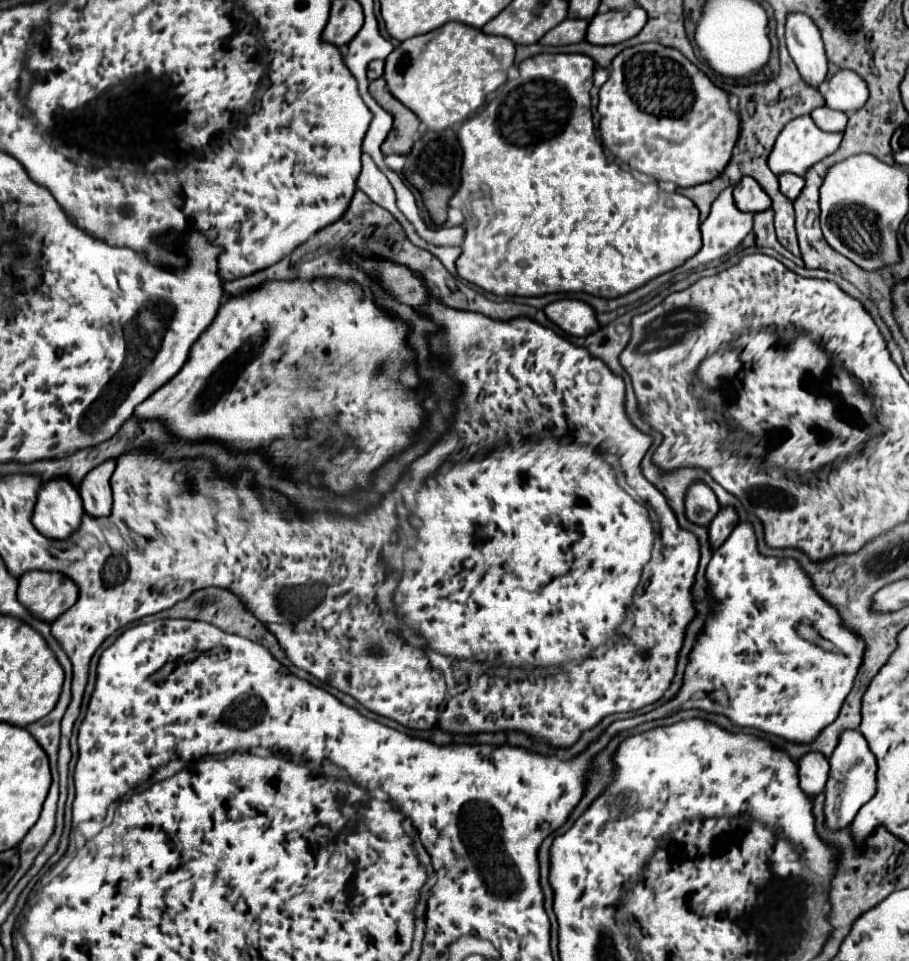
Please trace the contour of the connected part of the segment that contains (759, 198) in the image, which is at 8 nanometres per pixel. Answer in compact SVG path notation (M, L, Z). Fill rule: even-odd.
M743 176L739 180L739 184L733 190L733 196L737 208L743 212L763 212L771 208L771 198L761 190L761 186L751 176Z

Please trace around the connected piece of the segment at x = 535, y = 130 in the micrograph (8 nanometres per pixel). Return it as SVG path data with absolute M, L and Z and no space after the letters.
M537 54L519 64L519 76L507 80L499 94L487 102L487 106L465 120L457 130L459 144L463 148L463 168L461 168L461 186L453 194L449 206L459 208L465 216L467 234L463 240L463 252L457 258L457 274L499 296L545 296L555 292L587 292L601 298L617 298L639 286L647 284L659 274L665 274L677 266L681 266L687 258L691 258L701 248L701 232L699 232L699 210L693 202L677 192L663 192L655 182L639 182L631 172L623 172L615 162L607 162L601 144L597 144L593 136L591 122L591 88L593 88L593 66L595 62L585 54Z

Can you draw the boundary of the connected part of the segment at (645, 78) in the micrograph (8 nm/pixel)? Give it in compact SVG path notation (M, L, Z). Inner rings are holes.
M639 44L639 46L633 46L633 48L627 48L623 50L619 56L615 56L615 60L611 62L611 70L609 70L609 80L601 86L599 90L599 104L597 104L597 112L601 114L601 122L599 122L599 130L601 130L601 140L603 144L621 160L625 162L629 168L633 170L639 170L643 174L649 174L657 180L667 180L667 182L675 182L677 186L695 186L695 184L701 184L701 182L709 182L711 178L719 176L721 170L727 166L729 158L731 158L731 150L735 146L735 140L737 140L737 134L739 134L739 116L735 112L731 112L729 108L729 98L727 94L717 88L695 64L691 64L679 50L675 48L665 48L661 44Z

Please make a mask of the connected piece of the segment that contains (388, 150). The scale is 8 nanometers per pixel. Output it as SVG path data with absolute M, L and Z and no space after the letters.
M383 78L373 80L369 84L369 94L379 102L379 106L383 106L383 110L387 110L395 118L391 134L387 134L385 142L381 144L383 154L385 156L389 156L389 154L409 154L413 142L419 136L419 132L417 132L417 126L421 124L419 118L387 92Z

